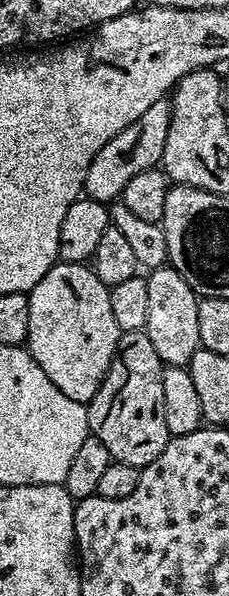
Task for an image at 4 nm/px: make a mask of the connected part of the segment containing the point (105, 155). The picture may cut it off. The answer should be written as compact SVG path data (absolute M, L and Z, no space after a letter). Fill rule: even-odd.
M168 98L155 101L139 121L127 125L123 133L111 137L99 153L95 153L95 161L91 161L89 172L85 178L84 194L88 198L99 201L103 204L110 204L120 200L123 189L127 189L127 181L131 177L144 171L152 171L160 164L163 157L163 145L167 145L167 129L169 128L169 113L171 103Z

